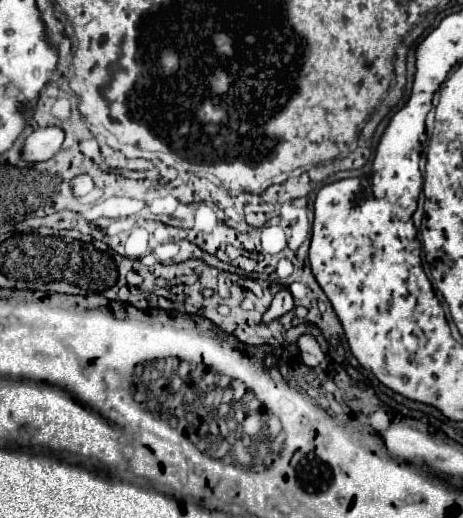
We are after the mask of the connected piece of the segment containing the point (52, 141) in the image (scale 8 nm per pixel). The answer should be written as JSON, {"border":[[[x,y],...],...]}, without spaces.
{"border":[[[39,127],[25,139],[21,159],[27,163],[47,161],[61,149],[63,139],[65,131],[61,127]]]}

